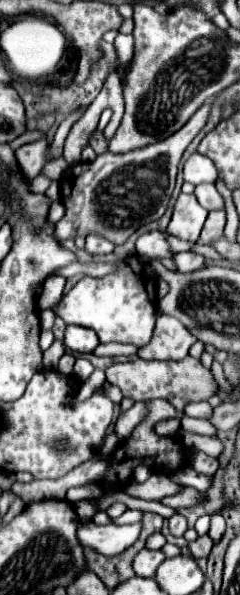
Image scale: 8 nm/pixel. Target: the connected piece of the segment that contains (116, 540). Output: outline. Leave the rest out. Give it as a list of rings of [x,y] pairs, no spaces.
[[[90,521],[80,525],[80,543],[96,549],[98,553],[112,557],[134,545],[140,531],[142,531],[142,523],[132,523],[132,525],[110,523],[100,527]]]

